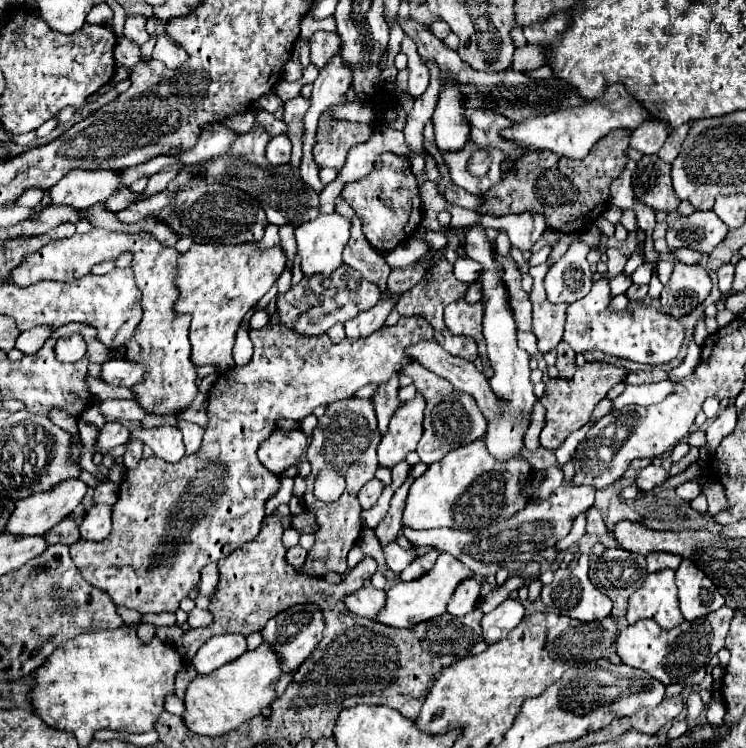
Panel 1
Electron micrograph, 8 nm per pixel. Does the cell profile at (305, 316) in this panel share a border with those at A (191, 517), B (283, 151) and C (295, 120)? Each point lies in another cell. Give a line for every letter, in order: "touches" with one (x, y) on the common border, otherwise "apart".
A: touches (300, 332)
B: apart
C: apart

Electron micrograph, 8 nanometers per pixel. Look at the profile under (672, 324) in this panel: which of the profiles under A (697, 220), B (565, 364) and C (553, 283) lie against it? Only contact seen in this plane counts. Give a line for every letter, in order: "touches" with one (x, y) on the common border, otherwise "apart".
A: apart
B: touches (569, 345)
C: touches (583, 296)

